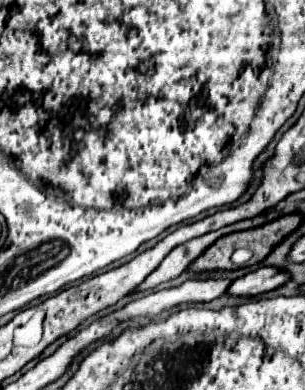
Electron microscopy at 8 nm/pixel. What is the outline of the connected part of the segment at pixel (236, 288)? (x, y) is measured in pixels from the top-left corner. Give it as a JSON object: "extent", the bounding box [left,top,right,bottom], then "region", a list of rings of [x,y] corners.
{"extent":[225,268,289,296],"region":[[[259,268],[259,270],[247,272],[245,276],[233,280],[225,294],[229,294],[229,296],[257,296],[257,294],[263,294],[263,292],[283,286],[287,280],[289,280],[289,274],[285,274],[277,268]]]}

